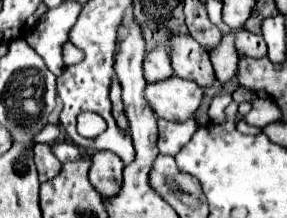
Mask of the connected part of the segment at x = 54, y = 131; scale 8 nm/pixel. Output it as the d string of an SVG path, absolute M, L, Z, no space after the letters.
M48 124L44 126L44 130L40 130L36 136L34 136L34 142L54 142L56 138L60 136L60 128L56 124Z

